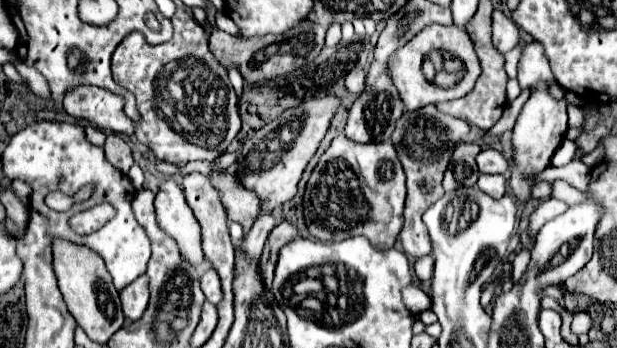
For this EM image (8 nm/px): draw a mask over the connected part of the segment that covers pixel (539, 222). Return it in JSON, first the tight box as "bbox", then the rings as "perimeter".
{"bbox":[529,199,567,233],"perimeter":[[[547,199],[547,201],[543,201],[543,203],[533,211],[533,215],[531,215],[531,223],[529,223],[531,231],[537,233],[547,221],[551,221],[551,219],[557,217],[557,215],[561,215],[565,209],[567,209],[567,203],[563,203],[563,201],[557,201],[557,199]]]}

